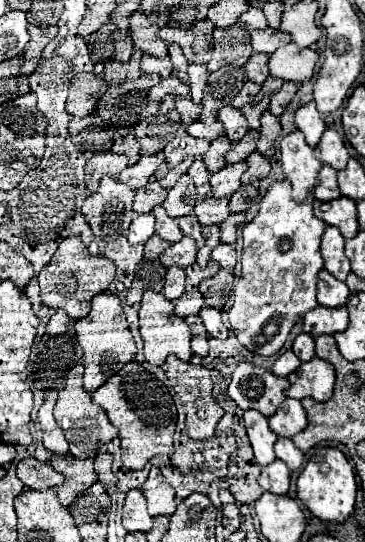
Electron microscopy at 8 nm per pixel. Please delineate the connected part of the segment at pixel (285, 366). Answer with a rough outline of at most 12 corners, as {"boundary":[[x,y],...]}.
{"boundary":[[286,350],[276,358],[272,372],[288,376],[300,366],[298,356]]}

